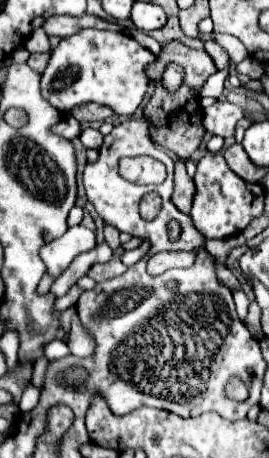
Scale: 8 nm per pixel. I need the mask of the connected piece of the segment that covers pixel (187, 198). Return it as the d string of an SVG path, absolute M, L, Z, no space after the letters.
M179 160L175 162L175 190L173 190L173 204L183 212L189 214L191 202L195 196L195 184L193 178L189 178L185 164Z

